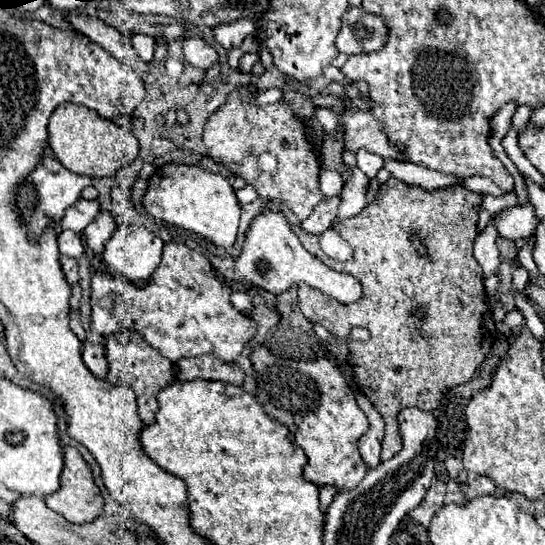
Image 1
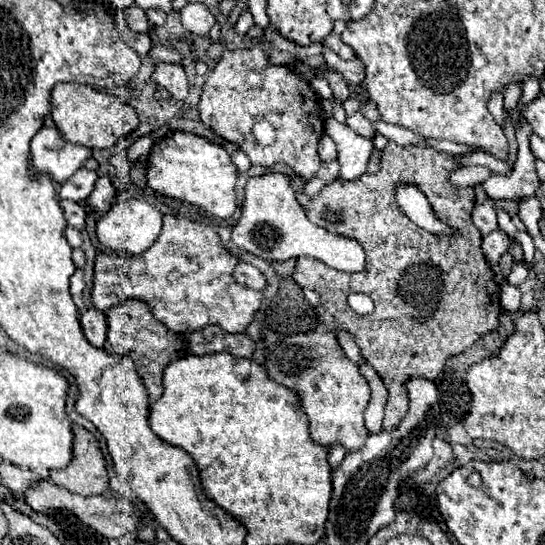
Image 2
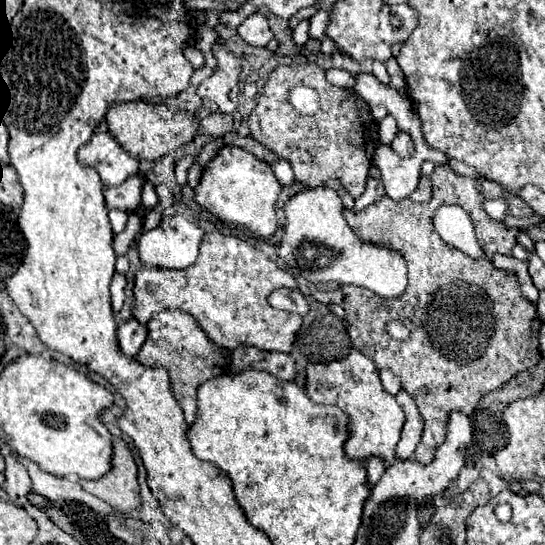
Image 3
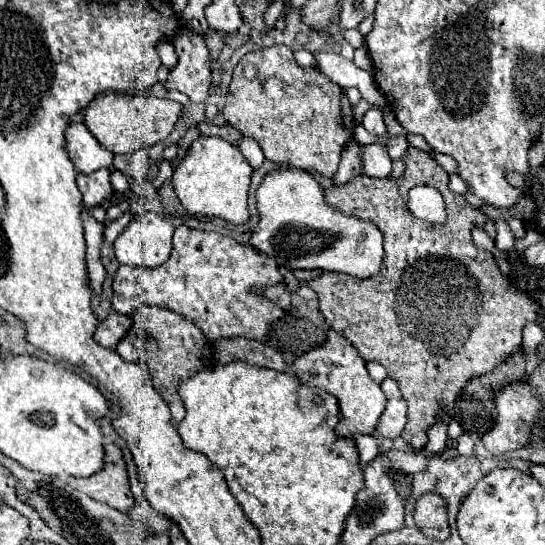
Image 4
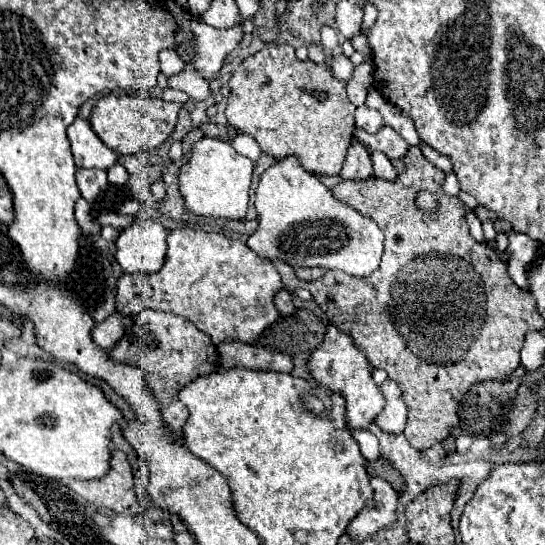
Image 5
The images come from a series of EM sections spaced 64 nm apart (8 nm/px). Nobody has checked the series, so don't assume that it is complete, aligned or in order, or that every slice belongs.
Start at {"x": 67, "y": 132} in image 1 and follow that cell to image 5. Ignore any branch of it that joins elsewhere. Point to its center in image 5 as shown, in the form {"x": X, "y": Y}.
{"x": 127, "y": 124}

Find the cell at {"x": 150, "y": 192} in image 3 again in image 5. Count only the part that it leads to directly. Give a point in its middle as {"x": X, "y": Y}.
{"x": 118, "y": 176}

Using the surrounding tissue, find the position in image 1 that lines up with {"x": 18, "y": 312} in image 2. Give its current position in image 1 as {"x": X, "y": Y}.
{"x": 18, "y": 339}

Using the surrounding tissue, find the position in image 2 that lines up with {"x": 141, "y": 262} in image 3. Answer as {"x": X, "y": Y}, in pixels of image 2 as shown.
{"x": 99, "y": 252}

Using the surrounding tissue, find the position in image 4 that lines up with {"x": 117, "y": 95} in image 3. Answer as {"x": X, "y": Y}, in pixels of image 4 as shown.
{"x": 86, "y": 89}

